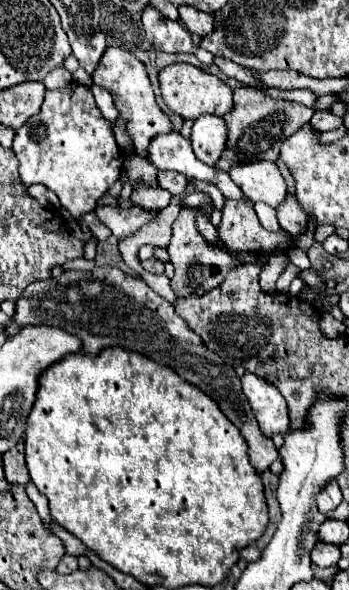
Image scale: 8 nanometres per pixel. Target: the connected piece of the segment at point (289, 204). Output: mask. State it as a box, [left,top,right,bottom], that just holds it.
[276,194,306,236]

